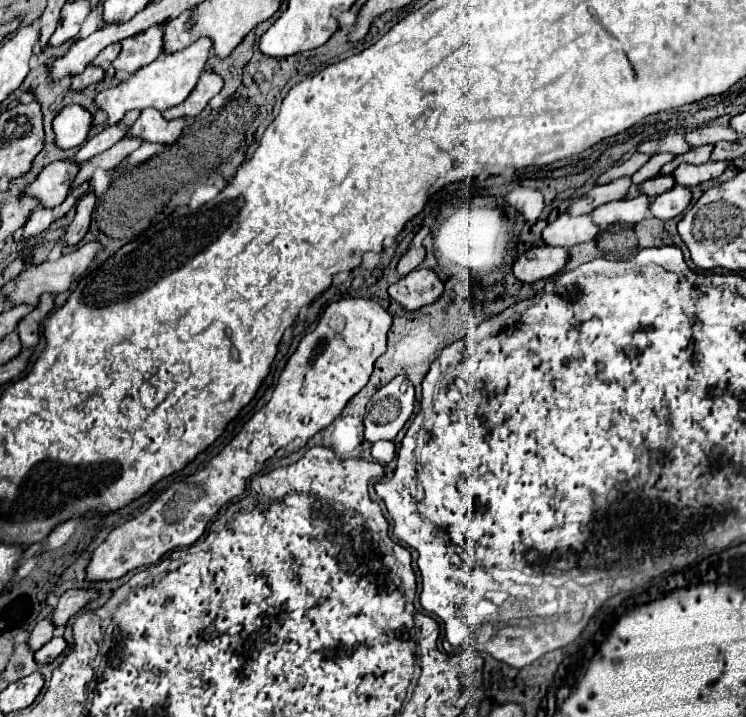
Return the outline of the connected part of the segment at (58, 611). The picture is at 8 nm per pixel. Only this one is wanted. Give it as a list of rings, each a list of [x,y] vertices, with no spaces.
[[[70,589],[66,591],[58,603],[54,605],[52,613],[50,613],[50,619],[52,619],[52,625],[54,627],[62,627],[66,625],[90,599],[98,597],[96,591],[80,591],[80,589]]]

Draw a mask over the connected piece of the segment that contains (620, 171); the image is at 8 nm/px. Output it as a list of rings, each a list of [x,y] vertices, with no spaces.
[[[634,153],[628,161],[624,161],[622,165],[616,165],[616,167],[610,167],[606,173],[602,173],[598,179],[596,179],[596,185],[604,185],[604,183],[610,183],[618,177],[624,177],[624,175],[634,175],[646,161],[650,159],[650,155],[642,155],[642,153]]]

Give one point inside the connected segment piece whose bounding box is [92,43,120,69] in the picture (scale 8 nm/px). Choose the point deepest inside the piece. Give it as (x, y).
(106, 56)

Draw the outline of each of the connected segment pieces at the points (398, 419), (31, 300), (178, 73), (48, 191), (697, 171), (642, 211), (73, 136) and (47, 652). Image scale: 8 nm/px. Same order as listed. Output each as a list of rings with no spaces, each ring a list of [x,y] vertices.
[[[402,375],[394,377],[370,397],[364,415],[364,437],[370,443],[394,439],[414,413],[414,405],[414,385]]]
[[[92,241],[92,243],[86,243],[86,245],[78,247],[78,249],[74,249],[74,251],[66,253],[66,255],[62,255],[60,259],[56,259],[56,261],[52,261],[52,263],[40,263],[40,265],[28,267],[28,269],[22,271],[16,279],[12,279],[12,287],[10,287],[10,291],[6,293],[8,305],[10,305],[10,307],[22,305],[22,303],[24,303],[24,305],[38,305],[38,297],[40,297],[42,293],[52,293],[52,295],[56,295],[56,293],[66,291],[66,289],[86,271],[86,267],[92,263],[92,259],[96,257],[96,253],[98,253],[100,249],[102,249],[102,247],[100,247],[96,241]]]
[[[206,37],[198,39],[194,45],[182,49],[178,53],[168,53],[168,55],[162,53],[156,61],[152,61],[146,67],[142,67],[138,73],[134,73],[124,83],[120,83],[120,85],[116,85],[112,89],[100,91],[96,95],[96,107],[104,109],[108,113],[108,123],[114,125],[132,109],[154,107],[158,111],[164,111],[168,107],[180,105],[190,95],[194,85],[198,83],[198,77],[200,77],[200,73],[202,73],[202,69],[206,65],[206,61],[210,59],[210,53],[212,53],[212,43]]]
[[[72,159],[54,161],[42,169],[42,173],[26,187],[26,195],[36,197],[42,207],[58,207],[70,193],[70,183],[80,171],[80,165]]]
[[[710,161],[710,163],[702,163],[702,165],[680,163],[672,175],[674,175],[676,185],[692,189],[692,187],[696,187],[708,179],[722,175],[726,167],[728,167],[728,161]]]
[[[638,195],[634,199],[620,199],[620,201],[610,201],[590,213],[590,219],[600,227],[606,229],[612,223],[628,223],[634,225],[642,221],[648,215],[648,205],[650,197]]]
[[[82,105],[64,107],[54,119],[56,145],[62,149],[78,147],[86,141],[86,135],[92,127],[92,115]]]
[[[52,637],[38,651],[34,651],[34,661],[36,663],[52,663],[62,651],[66,651],[66,647],[68,647],[68,643],[62,637]]]

